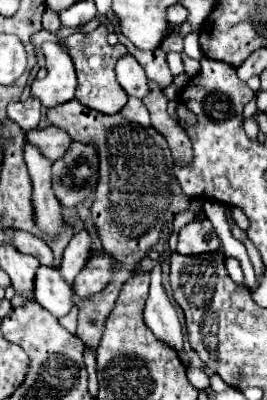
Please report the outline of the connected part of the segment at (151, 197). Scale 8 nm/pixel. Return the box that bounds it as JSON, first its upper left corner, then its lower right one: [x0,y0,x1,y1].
[46,99,190,349]

